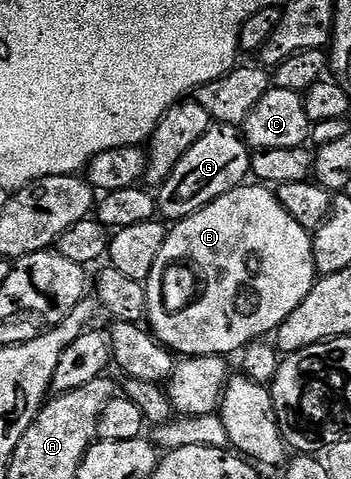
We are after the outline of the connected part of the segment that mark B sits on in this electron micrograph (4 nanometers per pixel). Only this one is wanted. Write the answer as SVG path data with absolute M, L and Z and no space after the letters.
M244 185L235 187L229 193L217 197L213 202L205 205L201 210L176 222L167 232L165 245L161 245L161 253L157 253L157 261L153 261L153 269L149 273L146 281L147 289L147 314L146 322L149 330L168 351L179 357L190 357L193 355L222 355L231 357L231 354L242 352L248 343L255 339L262 339L270 336L279 330L279 326L309 297L311 290L315 288L317 282L317 272L315 270L315 244L312 232L307 231L281 205L278 194L267 185Z

